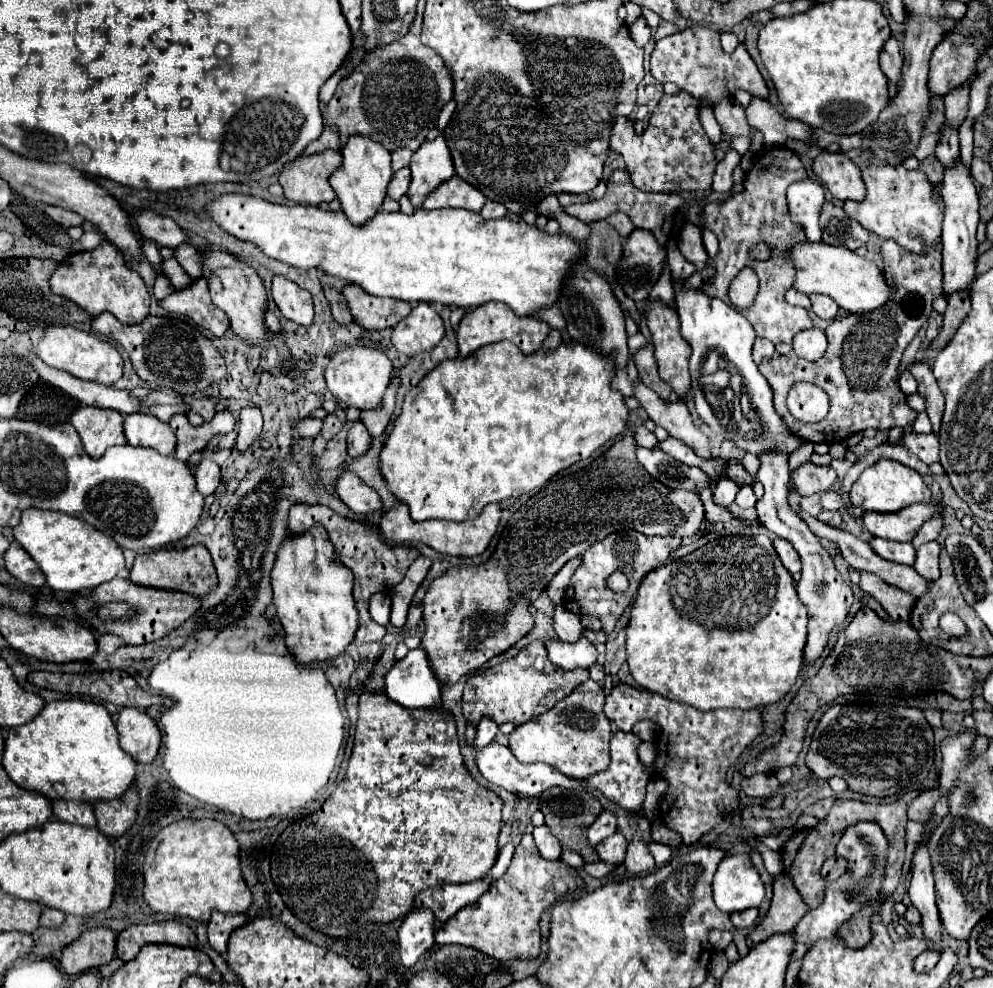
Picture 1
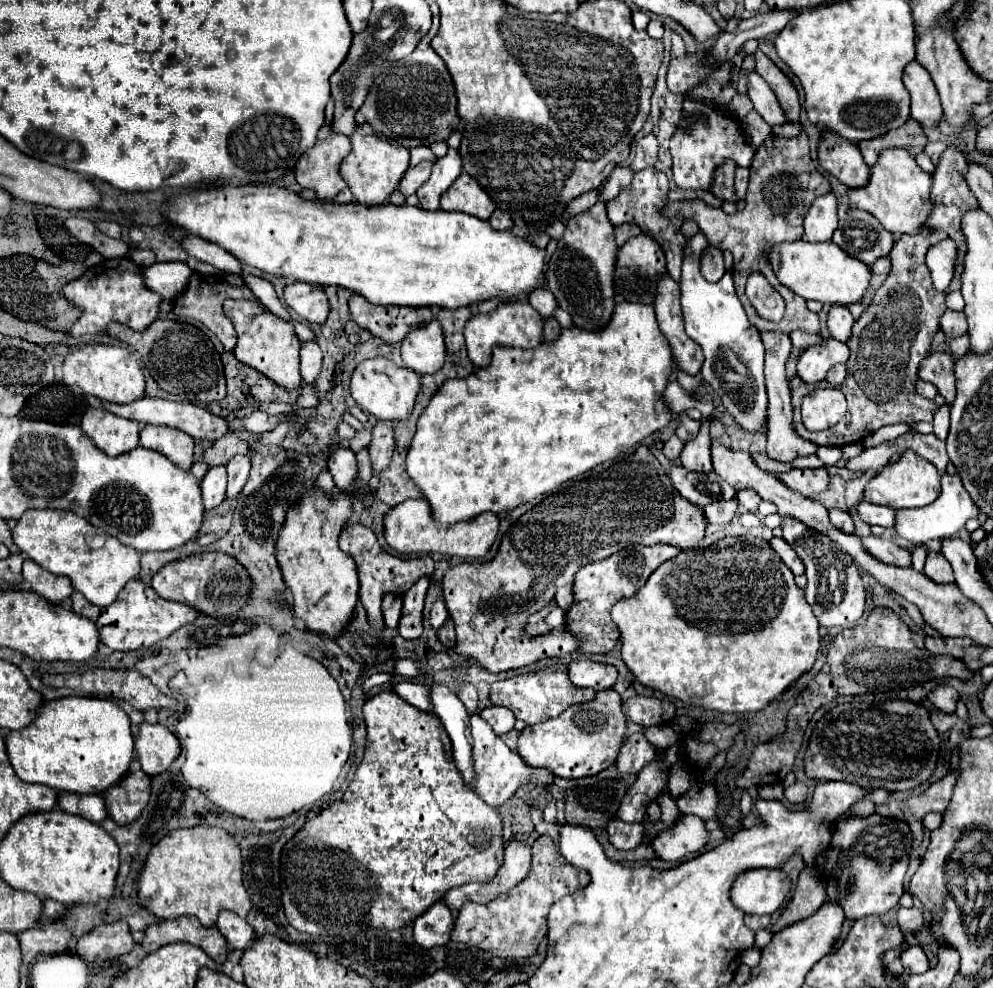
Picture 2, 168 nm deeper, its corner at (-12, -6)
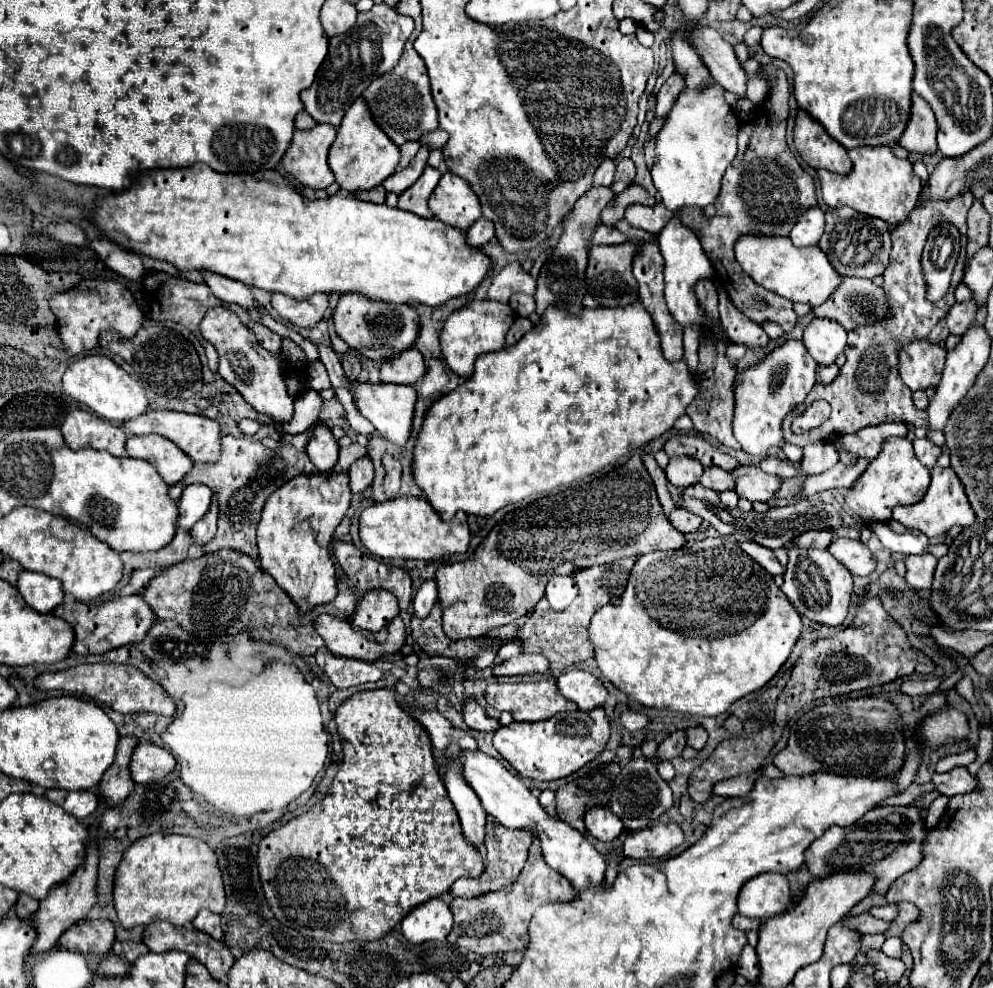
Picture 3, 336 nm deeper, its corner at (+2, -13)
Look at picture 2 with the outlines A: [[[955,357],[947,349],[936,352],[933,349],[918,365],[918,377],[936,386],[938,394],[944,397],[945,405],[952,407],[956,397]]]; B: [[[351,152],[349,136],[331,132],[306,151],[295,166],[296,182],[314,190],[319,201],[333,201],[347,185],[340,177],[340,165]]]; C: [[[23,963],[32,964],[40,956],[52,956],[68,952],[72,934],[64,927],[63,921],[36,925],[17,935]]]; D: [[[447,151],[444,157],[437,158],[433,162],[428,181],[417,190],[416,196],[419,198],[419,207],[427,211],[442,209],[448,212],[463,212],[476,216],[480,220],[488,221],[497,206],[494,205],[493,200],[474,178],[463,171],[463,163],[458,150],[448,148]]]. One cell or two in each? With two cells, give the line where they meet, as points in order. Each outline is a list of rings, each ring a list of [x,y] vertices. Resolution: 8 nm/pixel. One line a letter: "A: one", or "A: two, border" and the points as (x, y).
A: one
B: one
C: one
D: two, border (462, 170), (457, 178), (441, 194), (439, 199), (440, 208)

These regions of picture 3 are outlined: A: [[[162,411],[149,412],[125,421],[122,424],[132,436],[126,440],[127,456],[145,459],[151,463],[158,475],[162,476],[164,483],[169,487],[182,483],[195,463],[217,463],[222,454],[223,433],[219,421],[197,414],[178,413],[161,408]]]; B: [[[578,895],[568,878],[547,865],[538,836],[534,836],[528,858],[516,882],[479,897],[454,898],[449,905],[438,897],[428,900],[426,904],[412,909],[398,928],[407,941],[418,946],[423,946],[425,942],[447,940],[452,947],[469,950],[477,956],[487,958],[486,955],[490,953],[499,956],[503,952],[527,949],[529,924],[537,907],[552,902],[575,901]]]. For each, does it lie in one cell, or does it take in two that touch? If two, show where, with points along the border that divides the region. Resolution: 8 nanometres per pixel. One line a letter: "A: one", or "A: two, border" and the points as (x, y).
A: two, border (132, 434), (155, 433), (165, 436), (195, 462)
B: two, border (449, 905), (452, 925), (447, 939)

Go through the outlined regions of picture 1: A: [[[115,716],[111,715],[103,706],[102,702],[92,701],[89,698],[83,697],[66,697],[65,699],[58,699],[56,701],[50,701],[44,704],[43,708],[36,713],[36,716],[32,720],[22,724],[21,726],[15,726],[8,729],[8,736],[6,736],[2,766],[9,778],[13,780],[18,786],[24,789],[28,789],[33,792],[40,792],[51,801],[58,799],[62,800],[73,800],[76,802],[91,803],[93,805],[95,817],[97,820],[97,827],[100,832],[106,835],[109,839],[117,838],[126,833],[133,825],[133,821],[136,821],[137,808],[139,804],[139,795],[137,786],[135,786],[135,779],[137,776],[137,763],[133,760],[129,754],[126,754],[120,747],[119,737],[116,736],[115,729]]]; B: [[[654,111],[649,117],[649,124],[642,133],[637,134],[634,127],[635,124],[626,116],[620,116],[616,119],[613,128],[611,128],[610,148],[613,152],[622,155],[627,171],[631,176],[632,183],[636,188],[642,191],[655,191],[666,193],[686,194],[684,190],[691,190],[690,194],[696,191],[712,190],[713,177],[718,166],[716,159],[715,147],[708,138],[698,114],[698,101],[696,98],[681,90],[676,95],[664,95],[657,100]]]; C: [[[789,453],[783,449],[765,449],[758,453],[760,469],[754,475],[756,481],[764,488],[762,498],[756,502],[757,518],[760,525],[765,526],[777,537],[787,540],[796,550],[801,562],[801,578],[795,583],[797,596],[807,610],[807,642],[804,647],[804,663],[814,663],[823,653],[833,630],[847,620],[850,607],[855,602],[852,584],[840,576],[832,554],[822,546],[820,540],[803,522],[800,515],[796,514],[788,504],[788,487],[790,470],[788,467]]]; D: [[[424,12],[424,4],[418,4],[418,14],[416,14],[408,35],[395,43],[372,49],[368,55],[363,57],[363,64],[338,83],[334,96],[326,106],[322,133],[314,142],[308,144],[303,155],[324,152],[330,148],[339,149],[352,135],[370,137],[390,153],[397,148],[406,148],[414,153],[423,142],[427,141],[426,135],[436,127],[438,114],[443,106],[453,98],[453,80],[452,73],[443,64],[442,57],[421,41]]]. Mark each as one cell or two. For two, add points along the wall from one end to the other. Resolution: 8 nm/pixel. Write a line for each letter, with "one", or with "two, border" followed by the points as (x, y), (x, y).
A: two, border (134, 783), (118, 797), (114, 799), (97, 799), (92, 804)
B: one
C: one
D: two, border (324, 125), (334, 126), (338, 130), (340, 147)

